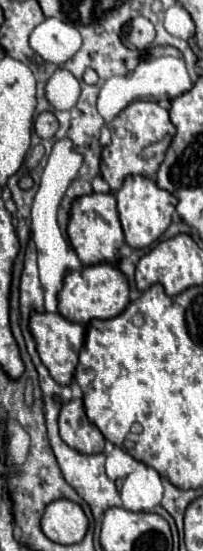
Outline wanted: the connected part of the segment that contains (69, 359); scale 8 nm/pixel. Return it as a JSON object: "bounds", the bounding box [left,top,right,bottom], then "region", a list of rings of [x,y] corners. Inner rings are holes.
{"bounds":[29,311,85,385],"region":[[[33,311],[31,319],[29,319],[29,329],[31,329],[31,335],[33,335],[35,343],[37,343],[37,353],[39,353],[41,361],[45,363],[45,367],[49,369],[49,373],[53,375],[53,379],[57,379],[57,383],[69,385],[71,379],[73,379],[75,365],[77,365],[79,349],[81,349],[83,339],[85,339],[85,327],[65,319],[59,313]]]}

